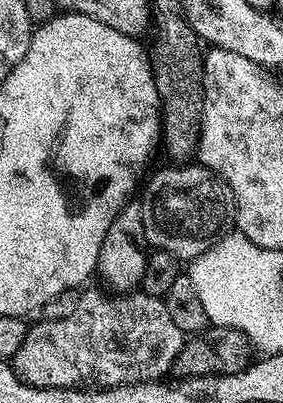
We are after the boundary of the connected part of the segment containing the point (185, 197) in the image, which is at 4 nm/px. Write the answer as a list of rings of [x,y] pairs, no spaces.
[[[200,162],[169,167],[159,169],[144,181],[139,196],[143,234],[150,249],[171,254],[182,262],[192,262],[234,227],[233,191],[223,177]]]

